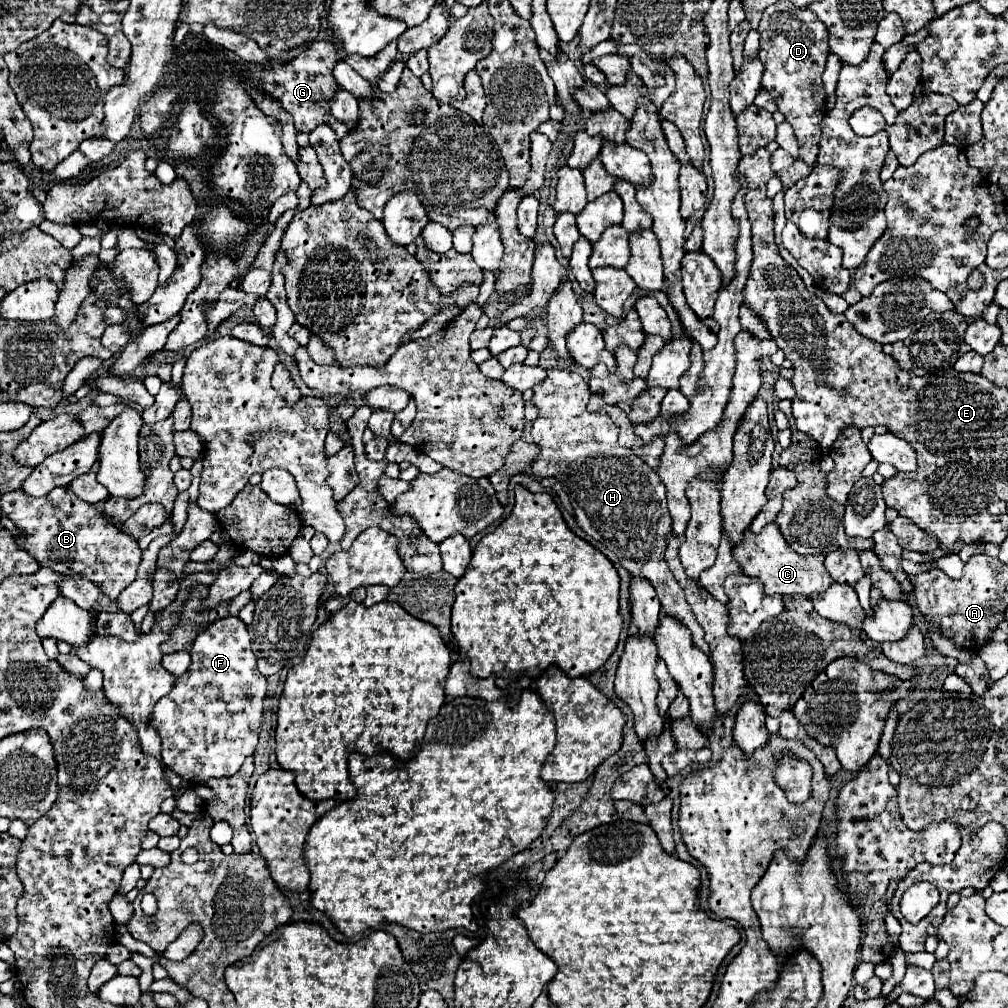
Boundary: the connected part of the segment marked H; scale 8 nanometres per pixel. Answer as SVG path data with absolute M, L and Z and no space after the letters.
M549 369L547 379L543 383L535 385L533 393L535 395L531 401L539 407L539 417L533 423L531 435L533 435L533 443L539 443L539 447L541 447L541 453L531 463L533 475L537 479L557 477L563 483L563 489L573 503L575 519L577 519L579 527L587 535L591 535L595 541L605 543L613 553L619 553L619 555L623 553L625 555L625 569L633 577L643 577L655 587L661 607L663 607L663 613L677 619L685 627L689 627L693 645L711 657L709 645L703 639L703 629L695 621L695 615L691 613L689 605L685 603L683 589L677 585L677 581L665 561L667 535L673 533L673 527L671 527L671 515L669 515L669 509L665 503L665 487L663 487L659 475L655 475L655 471L651 467L647 467L631 449L617 445L619 431L617 431L615 423L611 423L609 415L603 415L603 413L591 415L587 411L591 391L579 373L569 371L569 369Z

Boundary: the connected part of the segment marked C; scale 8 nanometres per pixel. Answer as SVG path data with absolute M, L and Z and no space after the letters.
M775 523L767 525L759 535L745 531L745 539L741 545L733 547L735 561L743 567L745 575L761 579L767 595L803 595L803 597L819 597L827 587L831 587L833 579L827 575L823 567L825 553L819 555L799 555L793 551L783 539L779 527Z

